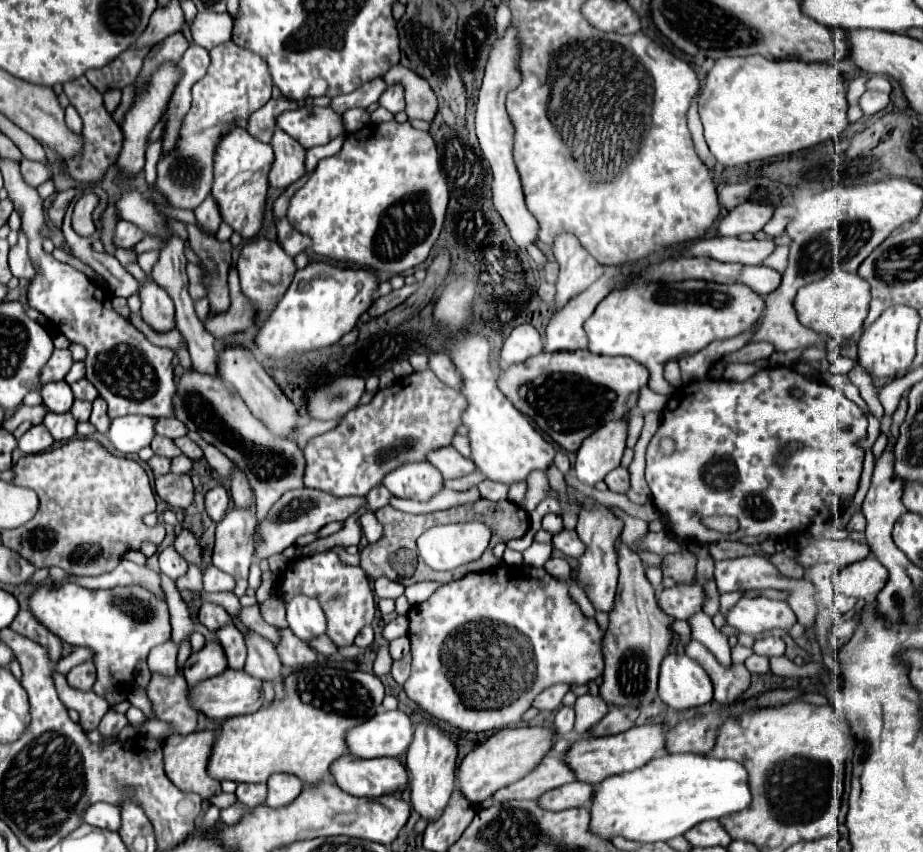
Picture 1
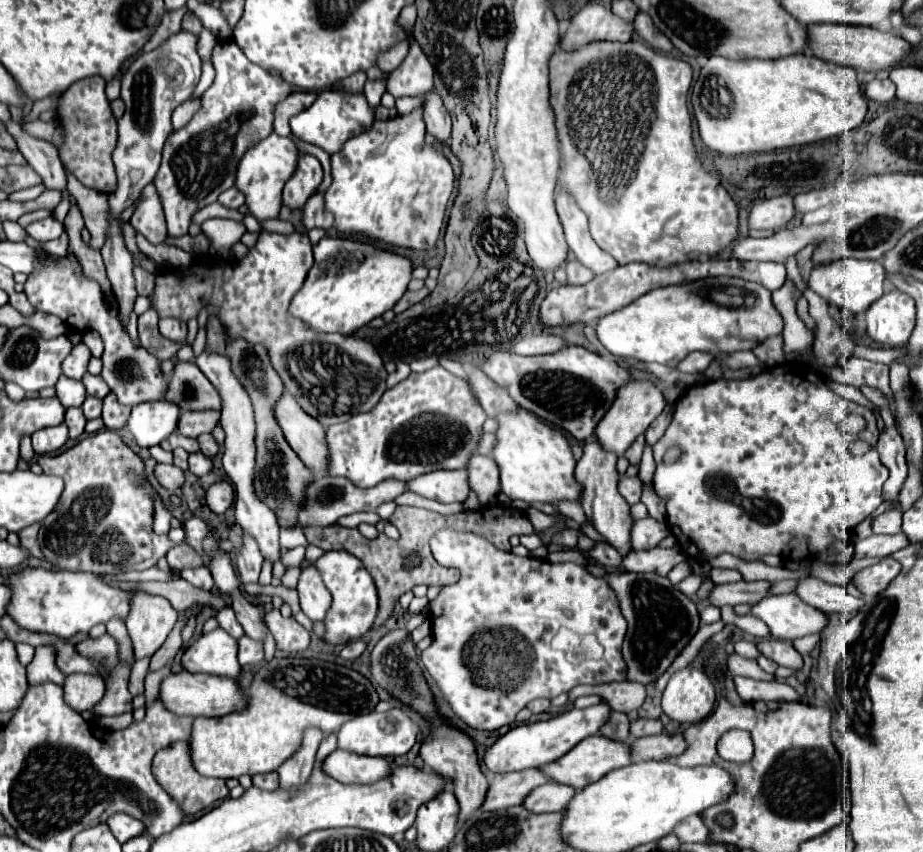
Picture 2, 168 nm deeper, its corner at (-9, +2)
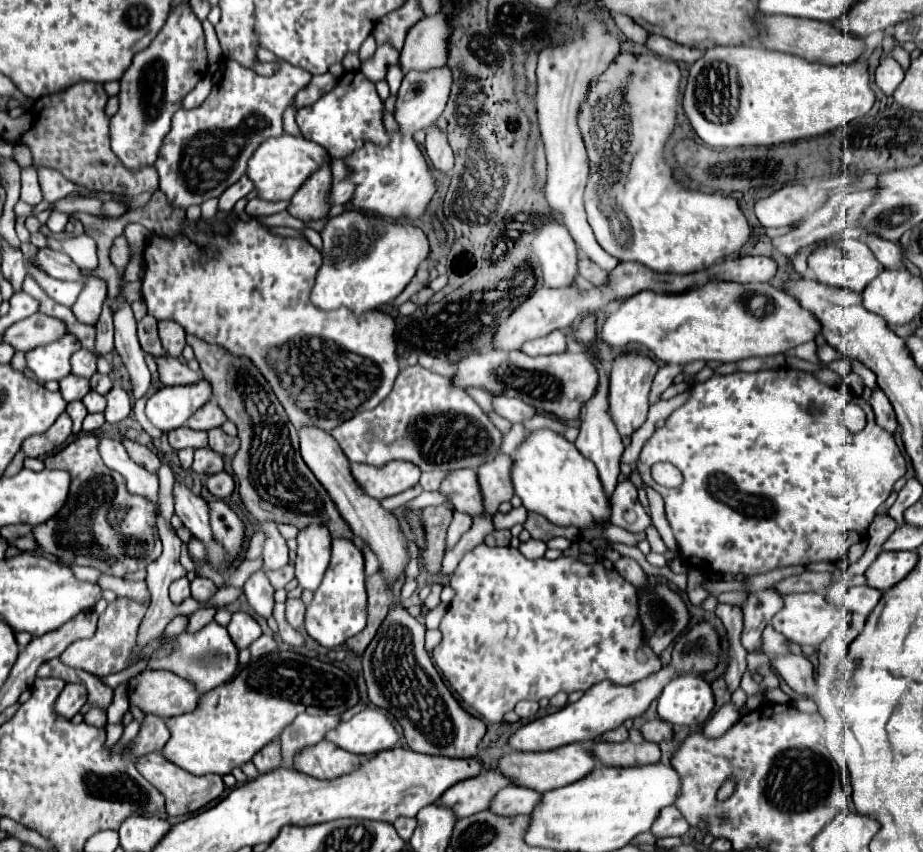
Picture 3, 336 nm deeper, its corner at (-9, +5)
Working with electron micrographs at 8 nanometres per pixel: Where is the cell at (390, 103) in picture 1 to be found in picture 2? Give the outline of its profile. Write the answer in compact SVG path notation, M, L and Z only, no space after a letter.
M417 42L411 44L407 58L389 74L387 92L395 98L423 96L433 90L433 66Z

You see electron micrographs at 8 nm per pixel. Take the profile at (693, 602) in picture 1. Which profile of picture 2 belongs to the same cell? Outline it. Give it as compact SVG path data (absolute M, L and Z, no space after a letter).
M733 582L733 584L717 584L709 596L713 606L735 606L735 604L749 604L755 606L765 596L769 596L771 582Z

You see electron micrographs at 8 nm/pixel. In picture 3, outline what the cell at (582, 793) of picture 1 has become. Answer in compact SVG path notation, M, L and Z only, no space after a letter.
M509 785L505 789L501 789L501 793L497 793L497 797L491 803L491 811L499 813L499 815L529 815L533 813L533 809L541 803L541 793L529 787L521 787L521 785Z

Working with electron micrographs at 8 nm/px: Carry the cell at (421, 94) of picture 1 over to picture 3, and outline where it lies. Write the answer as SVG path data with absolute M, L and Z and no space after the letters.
M437 123L427 127L427 139L425 139L425 151L431 159L433 167L439 171L449 173L453 169L453 151L449 147L449 141L445 133L439 129Z

